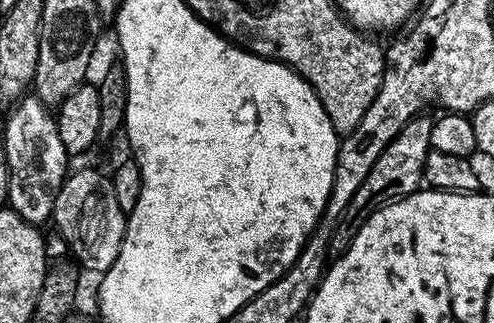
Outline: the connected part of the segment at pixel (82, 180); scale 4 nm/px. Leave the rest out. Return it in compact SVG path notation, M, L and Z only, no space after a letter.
M74 170L68 176L65 185L59 189L59 193L53 202L52 226L64 235L69 243L69 250L72 258L76 260L82 268L89 271L103 273L115 265L115 257L119 257L123 237L125 236L125 220L127 213L119 209L119 200L115 197L113 180L108 174L100 175L97 171L77 171Z

